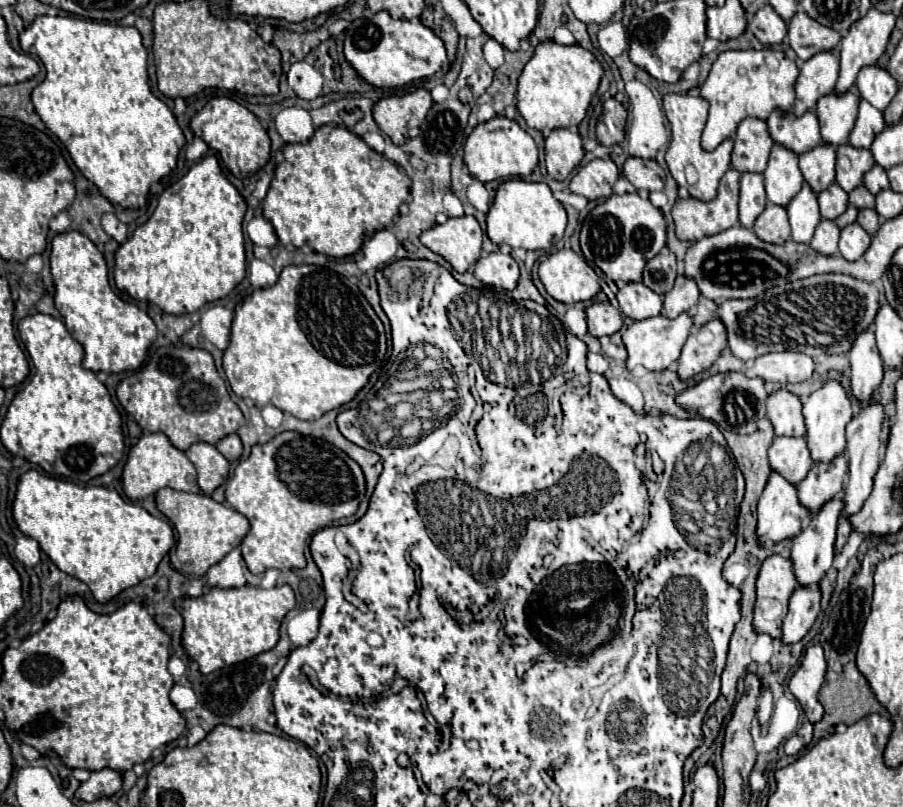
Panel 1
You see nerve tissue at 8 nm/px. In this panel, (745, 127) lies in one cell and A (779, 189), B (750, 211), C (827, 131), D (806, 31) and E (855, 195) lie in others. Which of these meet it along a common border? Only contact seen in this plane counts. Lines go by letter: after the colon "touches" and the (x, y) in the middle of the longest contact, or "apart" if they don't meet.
A: touches (768, 160)
B: touches (752, 172)
C: apart
D: apart
E: apart

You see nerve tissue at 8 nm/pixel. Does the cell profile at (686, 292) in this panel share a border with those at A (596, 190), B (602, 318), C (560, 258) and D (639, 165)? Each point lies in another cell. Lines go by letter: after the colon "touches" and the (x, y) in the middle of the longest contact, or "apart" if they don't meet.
A: apart
B: apart
C: apart
D: apart

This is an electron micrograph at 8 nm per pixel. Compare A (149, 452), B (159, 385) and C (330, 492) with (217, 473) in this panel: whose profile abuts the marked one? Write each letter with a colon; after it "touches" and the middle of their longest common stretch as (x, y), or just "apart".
A: touches (189, 459)
B: touches (201, 441)
C: touches (228, 476)

